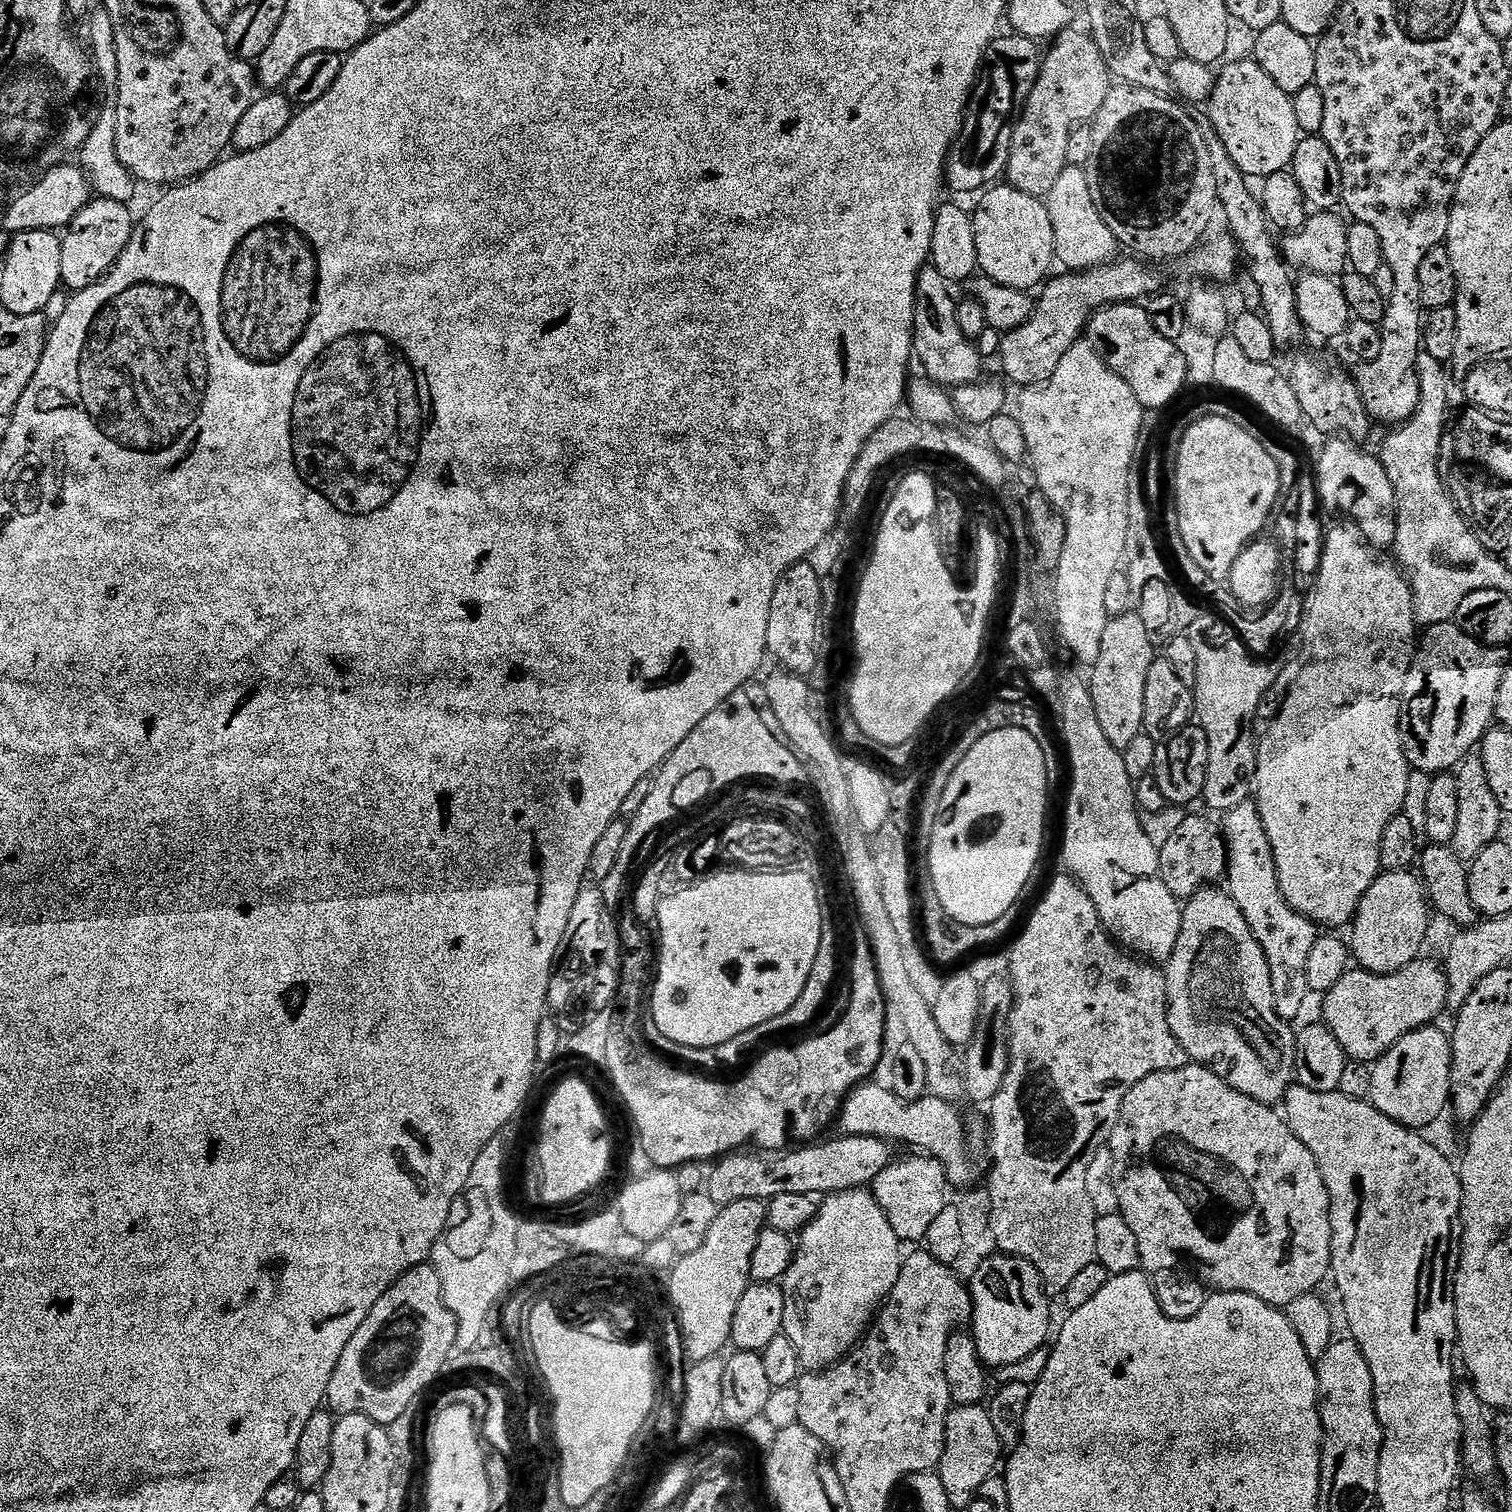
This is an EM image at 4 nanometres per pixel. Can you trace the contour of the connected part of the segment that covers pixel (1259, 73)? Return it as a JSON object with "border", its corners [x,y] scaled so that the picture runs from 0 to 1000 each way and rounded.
{"border":[[[830,39],[817,40],[815,42],[810,42],[806,46],[802,64],[799,65],[798,73],[806,91],[808,91],[808,97],[811,97],[811,102],[826,118],[838,118],[840,116],[850,113],[856,104],[856,99],[860,95],[861,88],[856,78],[855,64],[852,63],[843,55],[843,52],[832,44]]]}

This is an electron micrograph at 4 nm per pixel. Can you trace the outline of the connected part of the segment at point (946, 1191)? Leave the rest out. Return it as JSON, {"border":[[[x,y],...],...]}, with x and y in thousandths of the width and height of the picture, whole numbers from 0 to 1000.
{"border":[[[603,763],[601,767],[593,767],[581,776],[581,779],[575,784],[575,788],[579,792],[581,798],[586,803],[591,816],[597,821],[601,820],[610,821],[612,813],[618,809],[618,806],[623,803],[623,800],[628,796],[628,786],[627,780],[620,768],[616,765]]]}

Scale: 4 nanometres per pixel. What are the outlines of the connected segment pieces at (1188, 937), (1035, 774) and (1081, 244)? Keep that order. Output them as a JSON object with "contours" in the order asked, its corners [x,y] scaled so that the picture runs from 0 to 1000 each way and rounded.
{"contours":[[[[804,586],[796,587],[794,590],[790,590],[782,599],[780,604],[780,617],[779,618],[779,623],[776,626],[775,632],[771,636],[771,645],[772,647],[772,675],[774,676],[774,681],[776,684],[776,687],[782,689],[786,694],[786,699],[796,702],[798,706],[802,707],[804,712],[809,712],[810,716],[821,724],[824,724],[827,726],[829,726],[833,730],[839,731],[843,731],[845,728],[849,726],[849,723],[854,719],[856,716],[856,710],[857,708],[857,683],[855,678],[845,671],[844,667],[844,658],[843,657],[843,649],[840,647],[840,639],[837,636],[837,631],[835,628],[835,626],[832,626],[832,623],[829,620],[829,618],[827,615],[827,612],[824,610],[824,607],[821,604],[821,602],[819,602],[819,599],[815,596],[815,593],[812,589],[807,590]]],[[[673,481],[657,483],[657,485],[652,485],[652,488],[647,490],[644,496],[642,496],[642,499],[639,499],[639,501],[636,501],[634,509],[631,509],[631,512],[628,515],[628,520],[626,520],[626,525],[623,525],[623,533],[620,533],[620,536],[618,538],[617,542],[619,543],[616,545],[616,554],[614,556],[614,577],[616,579],[614,579],[615,584],[620,591],[620,597],[623,597],[623,599],[626,602],[626,604],[628,604],[628,607],[642,612],[649,612],[663,607],[663,604],[665,604],[665,602],[673,600],[672,595],[677,591],[677,587],[679,586],[680,581],[682,581],[683,576],[685,575],[685,571],[688,569],[688,563],[690,561],[690,539],[693,537],[693,523],[694,523],[694,519],[690,494],[681,485],[679,485],[679,483]]],[[[716,110],[704,111],[702,115],[700,115],[700,120],[697,120],[697,126],[694,126],[692,134],[694,142],[694,149],[697,149],[698,172],[704,174],[704,178],[709,180],[719,180],[721,177],[726,177],[739,171],[738,158],[734,149],[729,147],[729,142],[726,142],[724,131],[721,131],[721,123],[718,120]]]]}

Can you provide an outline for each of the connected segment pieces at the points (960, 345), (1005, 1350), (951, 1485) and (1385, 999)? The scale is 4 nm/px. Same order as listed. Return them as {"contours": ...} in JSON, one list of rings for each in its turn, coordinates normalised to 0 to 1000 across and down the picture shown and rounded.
{"contours":[[[[613,174],[607,181],[607,189],[604,197],[604,216],[603,216],[603,231],[605,237],[611,243],[610,248],[616,253],[627,258],[645,254],[649,251],[648,231],[637,221],[634,216],[633,196],[630,196],[628,187],[620,181],[620,179]]],[[[658,829],[642,846],[643,856],[643,872],[642,882],[647,890],[648,899],[656,906],[663,903],[668,903],[671,901],[676,901],[676,898],[681,898],[684,893],[691,891],[694,888],[693,878],[696,876],[696,868],[693,866],[694,858],[690,854],[690,846],[681,835],[675,831]]],[[[647,929],[642,930],[632,930],[627,935],[626,940],[626,951],[624,952],[624,961],[622,965],[620,975],[623,978],[623,983],[626,983],[626,991],[628,991],[630,998],[639,999],[642,993],[648,989],[650,981],[657,978],[659,968],[661,966],[663,956],[660,948],[657,948],[657,940],[655,940],[655,935],[653,931]]],[[[937,634],[919,646],[892,642],[875,659],[875,677],[894,702],[913,701],[930,684],[949,678],[958,667],[958,646],[947,635]]]]}

